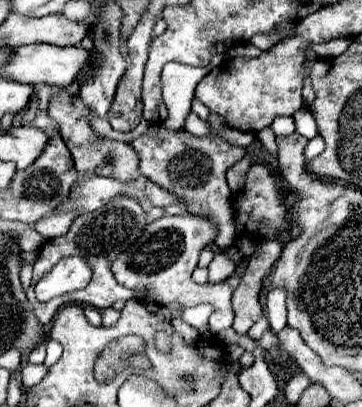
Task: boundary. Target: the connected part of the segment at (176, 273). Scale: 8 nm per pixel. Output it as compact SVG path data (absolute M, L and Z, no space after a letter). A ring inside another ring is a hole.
M185 214L185 216L163 216L159 220L153 220L145 228L143 238L139 238L139 242L133 248L129 248L127 252L123 252L123 256L119 260L115 260L115 264L111 266L115 280L125 288L137 290L139 294L149 292L149 298L153 298L153 302L159 306L177 302L183 308L189 308L189 306L209 302L215 306L215 314L211 316L213 332L217 334L221 330L227 330L233 324L233 308L231 308L233 288L225 282L201 286L191 280L191 272L197 266L201 248L211 244L215 240L215 236L217 236L215 222L209 220L207 216ZM147 234L149 234L149 246L145 242Z

